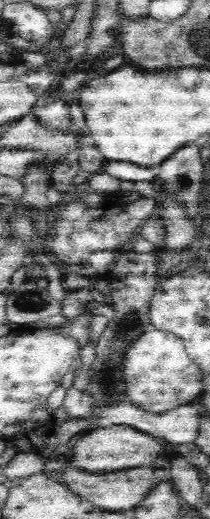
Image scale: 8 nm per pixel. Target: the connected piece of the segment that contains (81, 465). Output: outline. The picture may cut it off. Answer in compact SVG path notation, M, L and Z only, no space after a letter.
M126 424L111 425L109 427L98 425L97 428L89 430L77 444L73 444L73 455L71 466L86 471L87 473L109 473L114 471L123 471L127 468L151 468L153 462L157 462L159 454L163 452L161 445L155 440L155 437L129 428Z

